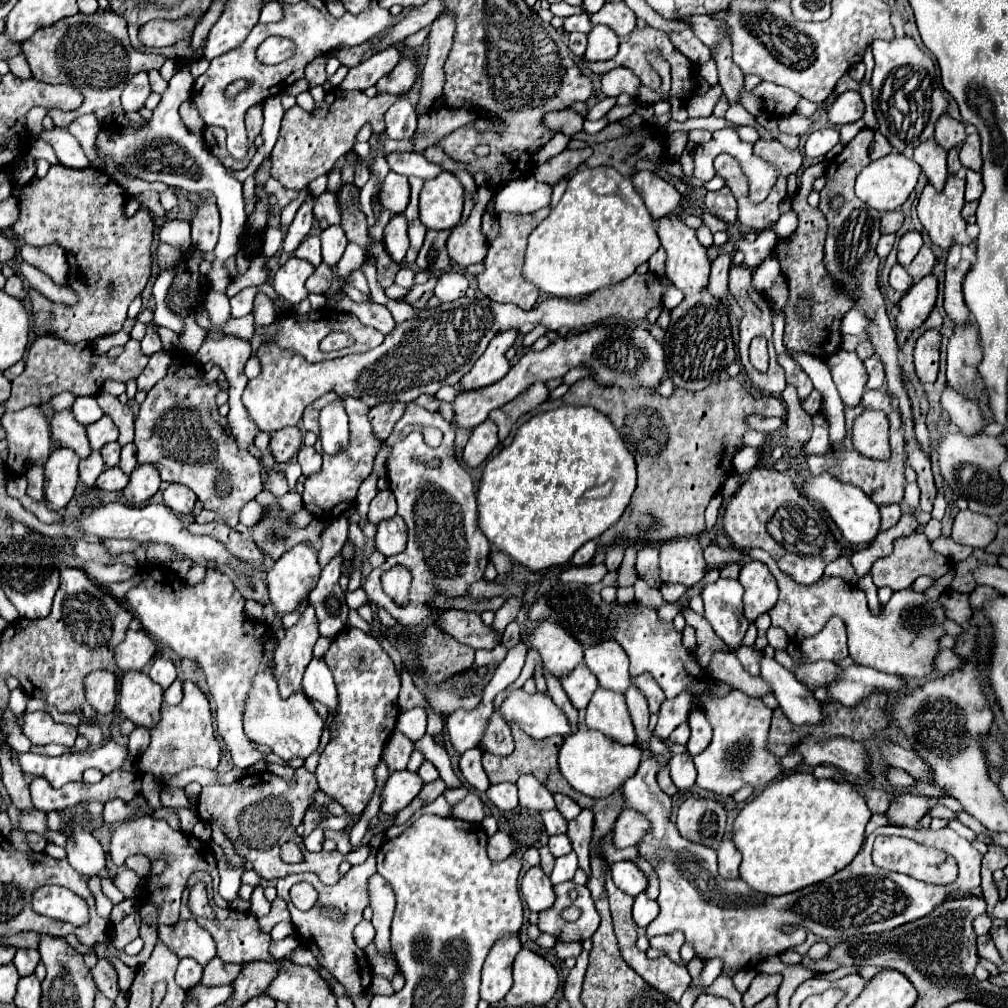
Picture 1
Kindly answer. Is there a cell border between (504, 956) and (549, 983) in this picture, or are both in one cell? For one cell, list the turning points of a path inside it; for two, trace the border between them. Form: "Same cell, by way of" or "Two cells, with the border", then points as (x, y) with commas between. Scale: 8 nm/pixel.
Two cells, with the border (503, 1003), (503, 1000), (507, 997), (514, 984), (514, 961), (523, 948)

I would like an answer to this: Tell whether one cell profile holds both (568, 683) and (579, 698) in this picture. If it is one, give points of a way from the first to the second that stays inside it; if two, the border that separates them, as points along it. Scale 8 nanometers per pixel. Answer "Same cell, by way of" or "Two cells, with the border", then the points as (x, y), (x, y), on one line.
Same cell, by way of (575, 691)

